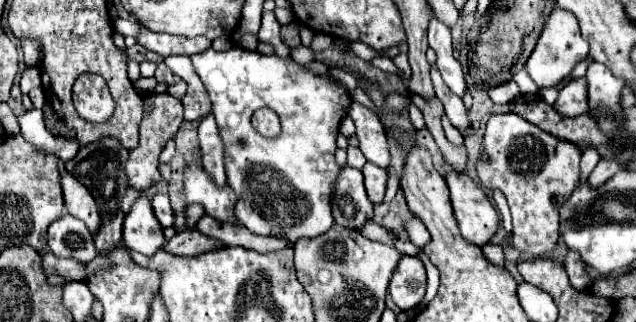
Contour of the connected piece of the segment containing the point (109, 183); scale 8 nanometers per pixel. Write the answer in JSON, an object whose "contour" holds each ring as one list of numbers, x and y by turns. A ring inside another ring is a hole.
{"contour":[[102,139,100,143,90,143,88,147,82,147,74,159,66,161,66,171,74,179,78,179,82,185,86,185,90,189,92,197,98,203,100,217,102,217,102,227,96,233,94,243,96,243,96,251,100,255,108,255,122,241,124,213,120,209,120,203,122,203,122,197,124,197,124,193,128,189,126,171,124,171,126,159,128,159,128,151,124,147,120,147,120,143,116,143,116,139]]}

